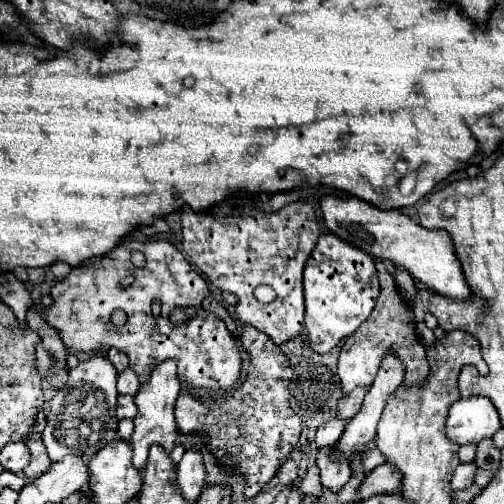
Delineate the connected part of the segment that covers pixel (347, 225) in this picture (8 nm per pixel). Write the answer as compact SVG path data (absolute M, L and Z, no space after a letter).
M325 195L321 199L321 211L325 225L343 241L367 251L375 259L391 261L393 265L403 265L417 281L425 283L437 295L445 295L447 299L469 299L471 291L465 283L459 259L453 251L453 243L445 231L429 231L417 225L411 217L407 217L399 209L381 211L363 203L357 197L335 197Z

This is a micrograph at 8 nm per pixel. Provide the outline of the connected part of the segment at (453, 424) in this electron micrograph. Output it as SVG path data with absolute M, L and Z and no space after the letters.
M487 397L459 399L449 409L447 437L459 445L477 443L477 437L491 437L501 429L499 413Z

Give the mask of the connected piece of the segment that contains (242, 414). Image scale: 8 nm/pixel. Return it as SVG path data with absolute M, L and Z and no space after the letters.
M243 327L241 345L249 353L249 369L245 381L225 397L195 397L191 389L183 389L177 399L177 427L181 433L203 433L209 437L209 447L217 461L243 473L247 477L245 497L255 497L269 479L277 473L279 465L291 453L299 441L301 419L289 405L289 381L293 371L289 359L279 351L279 345L271 343L267 335L255 331L255 327Z

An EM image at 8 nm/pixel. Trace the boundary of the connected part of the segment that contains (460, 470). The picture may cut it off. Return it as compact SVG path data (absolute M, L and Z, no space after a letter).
M471 461L471 463L461 463L461 465L455 469L455 473L453 473L453 479L451 479L453 491L471 487L471 485L473 485L475 471L477 471L477 467L475 467L475 461Z

